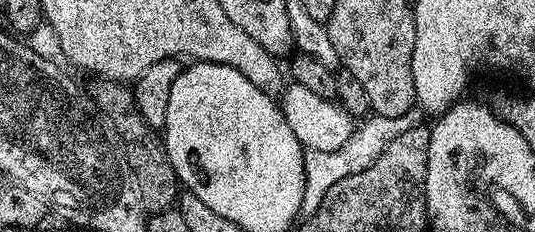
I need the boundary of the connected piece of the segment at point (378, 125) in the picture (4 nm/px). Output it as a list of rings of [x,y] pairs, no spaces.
[[[418,109],[405,112],[405,116],[381,116],[375,114],[368,116],[356,125],[355,131],[351,133],[349,140],[337,148],[337,152],[317,152],[316,150],[303,151],[303,163],[305,164],[305,196],[303,197],[304,215],[317,212],[321,200],[325,200],[325,192],[337,184],[337,180],[345,180],[345,176],[357,176],[357,172],[365,172],[401,132],[409,132],[409,128],[420,125],[421,114]]]

